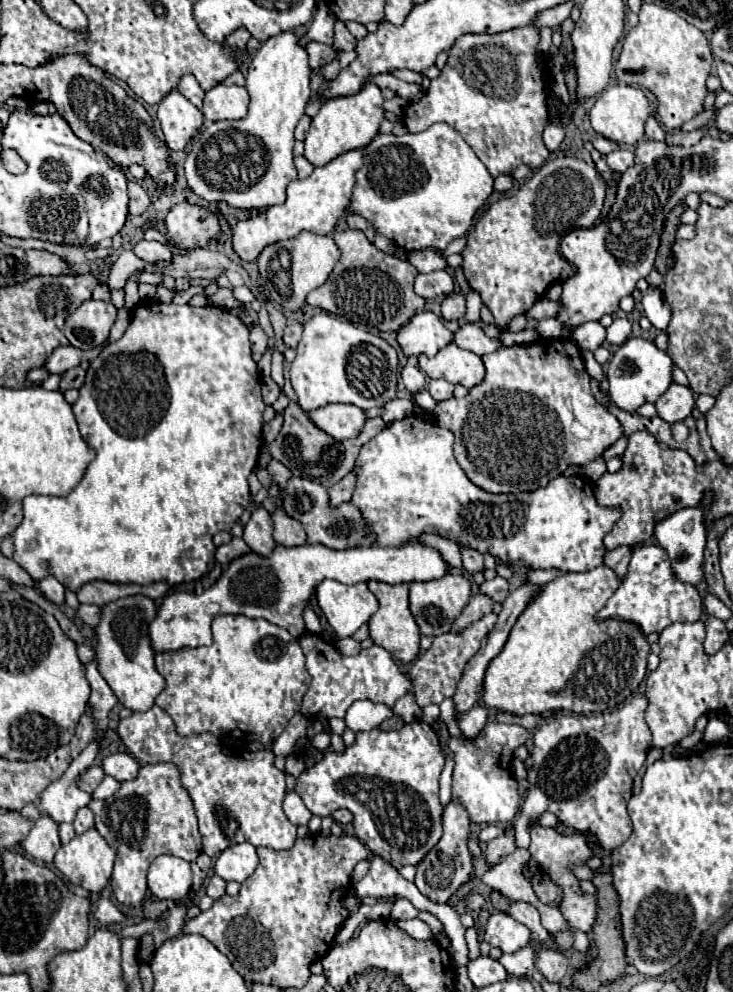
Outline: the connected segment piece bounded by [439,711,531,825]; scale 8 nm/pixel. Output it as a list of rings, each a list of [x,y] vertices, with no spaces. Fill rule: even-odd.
[[[489,711],[489,717],[487,717],[487,725],[483,727],[483,731],[473,737],[473,739],[455,739],[455,737],[449,737],[447,741],[441,741],[441,751],[443,755],[447,751],[453,753],[453,785],[451,785],[451,791],[453,791],[453,801],[463,805],[467,809],[467,815],[469,815],[469,821],[471,823],[477,823],[477,825],[485,825],[485,823],[509,823],[517,811],[519,811],[519,783],[513,779],[511,775],[511,761],[513,761],[513,751],[523,745],[527,739],[529,739],[529,731],[521,725],[507,725],[507,723],[499,723],[495,719],[495,711]]]

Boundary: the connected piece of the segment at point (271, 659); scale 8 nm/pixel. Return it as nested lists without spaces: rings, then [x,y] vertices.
[[[217,615],[213,619],[213,643],[209,647],[161,651],[155,657],[155,665],[167,681],[167,687],[157,695],[155,703],[169,713],[181,735],[245,735],[263,745],[273,743],[283,733],[289,719],[299,711],[311,683],[311,675],[305,669],[305,655],[289,631],[265,619],[249,619],[243,615]]]

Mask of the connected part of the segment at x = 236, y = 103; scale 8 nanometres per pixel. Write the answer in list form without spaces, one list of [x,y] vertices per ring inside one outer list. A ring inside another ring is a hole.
[[[215,85],[207,91],[203,101],[203,115],[209,121],[243,119],[249,107],[249,93],[239,85]]]

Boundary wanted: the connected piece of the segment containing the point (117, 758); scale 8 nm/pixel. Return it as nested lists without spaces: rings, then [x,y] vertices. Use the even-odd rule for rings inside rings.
[[[113,753],[103,759],[103,771],[105,775],[115,777],[117,781],[131,781],[139,773],[139,763],[129,753]]]

